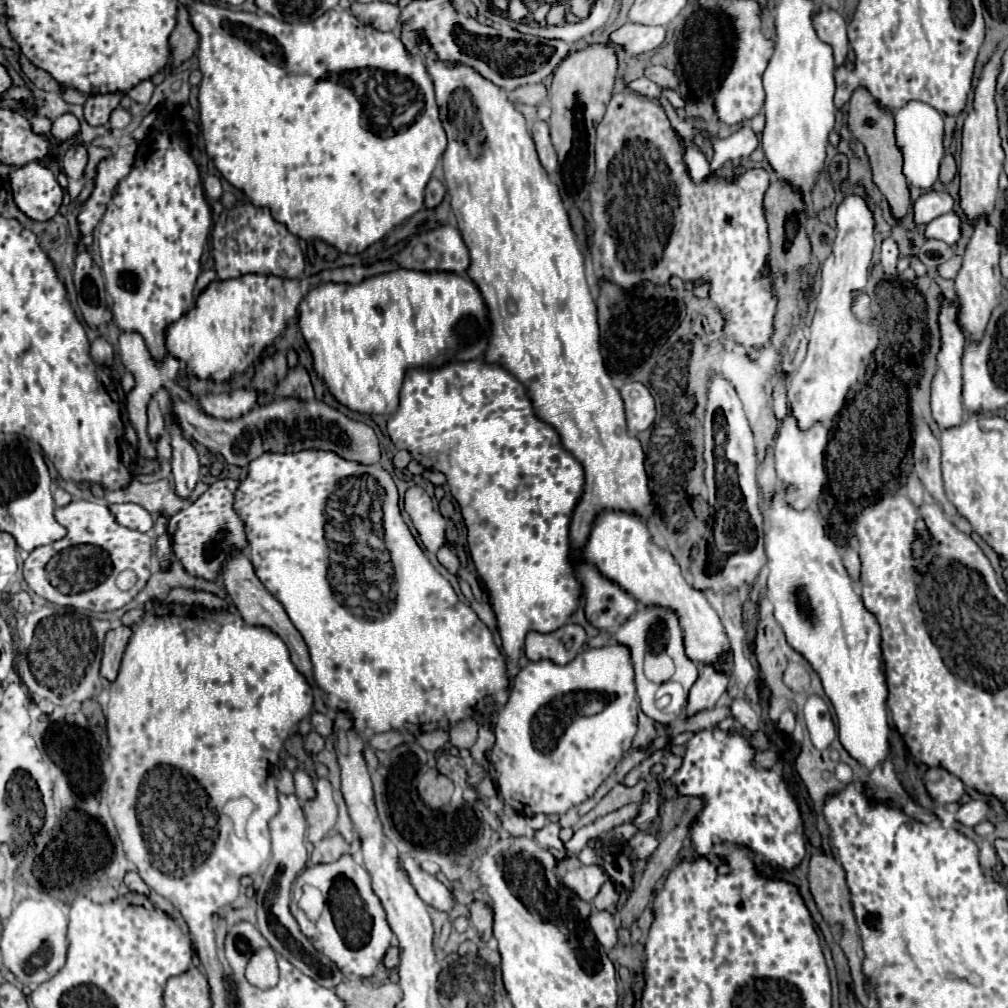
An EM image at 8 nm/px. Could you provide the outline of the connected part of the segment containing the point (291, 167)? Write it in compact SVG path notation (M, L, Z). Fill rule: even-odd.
M194 2L190 6L190 18L200 34L200 70L202 70L202 82L200 82L200 122L202 122L202 134L206 142L206 152L214 160L218 172L238 190L246 194L246 198L254 206L268 206L272 212L272 218L276 222L288 226L288 230L302 238L318 238L334 248L338 248L344 254L360 254L374 242L382 240L394 226L402 224L410 216L414 216L420 208L424 208L424 190L426 184L438 166L440 158L446 150L446 134L442 130L440 118L438 118L438 106L434 100L434 86L426 72L424 60L420 54L408 52L402 40L394 32L380 32L374 26L366 26L360 20L356 20L348 10L328 10L320 18L304 24L290 24L284 20L278 20L270 14L250 14L230 8L220 8L214 4L202 4ZM344 70L354 72L366 72L366 100L352 90L352 86L344 86L342 78L336 82L336 74L344 74Z

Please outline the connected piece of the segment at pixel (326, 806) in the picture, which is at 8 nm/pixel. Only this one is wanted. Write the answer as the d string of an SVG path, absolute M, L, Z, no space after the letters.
M318 778L314 782L316 796L304 802L304 816L308 822L308 840L318 844L336 824L338 808L332 798L332 786L326 778Z

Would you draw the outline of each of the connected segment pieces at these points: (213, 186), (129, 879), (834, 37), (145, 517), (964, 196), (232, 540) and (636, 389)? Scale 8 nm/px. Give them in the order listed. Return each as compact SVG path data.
M206 176L204 178L204 192L210 200L216 200L220 198L222 194L222 184L220 184L220 178L218 176Z
M128 872L124 876L124 882L126 882L126 886L129 888L130 891L141 894L141 895L148 895L149 889L144 884L143 880L136 874L136 872Z
M822 10L814 16L814 26L816 26L820 40L824 40L826 44L830 44L834 48L834 64L842 66L846 62L846 56L850 50L846 20L842 18L842 14L838 14L834 10Z
M112 504L110 510L116 516L118 524L122 524L126 528L132 528L132 530L138 530L138 532L148 532L154 526L154 518L142 506L136 506L136 504Z
M988 60L980 82L974 90L972 110L964 120L962 130L962 154L960 154L960 206L964 214L976 222L978 216L991 217L995 212L995 203L998 196L998 176L1002 172L1004 150L998 134L998 116L996 116L996 78L1000 74L1000 60Z
M236 480L214 482L194 504L186 510L174 514L168 522L168 532L172 538L174 556L192 576L202 576L206 580L216 580L222 564L232 550L242 550L246 546L246 534L240 516L234 512L234 490Z
M630 382L620 388L620 394L624 400L628 430L632 434L648 430L656 418L656 404L650 390L640 382Z

